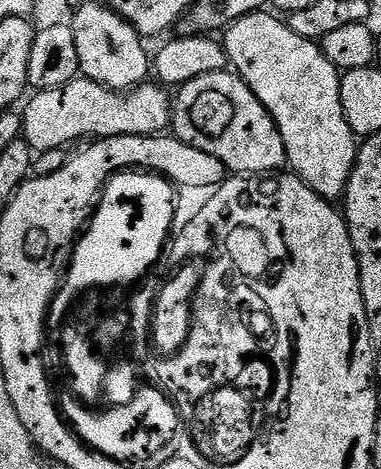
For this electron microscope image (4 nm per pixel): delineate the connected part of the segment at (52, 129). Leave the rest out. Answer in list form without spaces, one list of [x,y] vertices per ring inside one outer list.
[[[81,76],[73,78],[68,84],[58,86],[55,90],[39,90],[30,103],[25,103],[26,110],[22,114],[22,132],[26,143],[35,152],[44,150],[60,150],[69,147],[69,142],[77,138],[97,140],[99,138],[119,138],[120,136],[158,136],[172,122],[172,98],[161,85],[143,84],[133,90],[119,92],[107,86],[96,84],[91,78]]]

